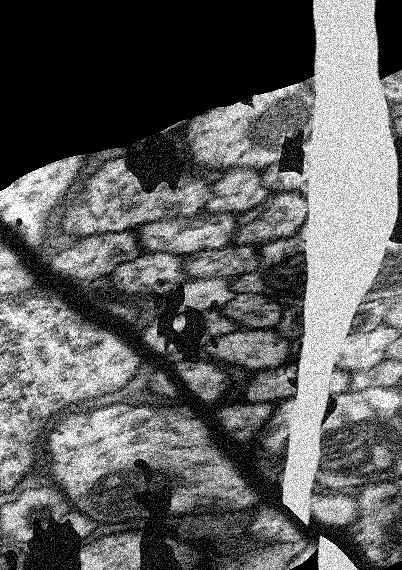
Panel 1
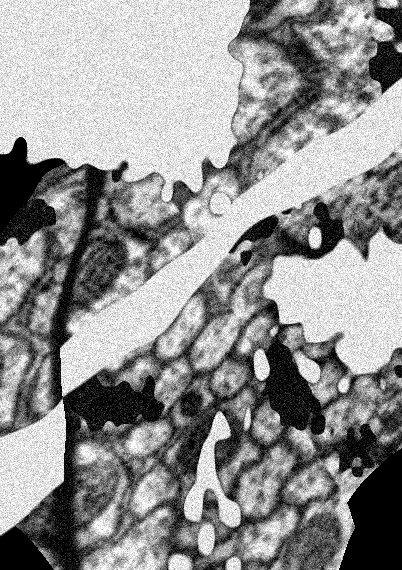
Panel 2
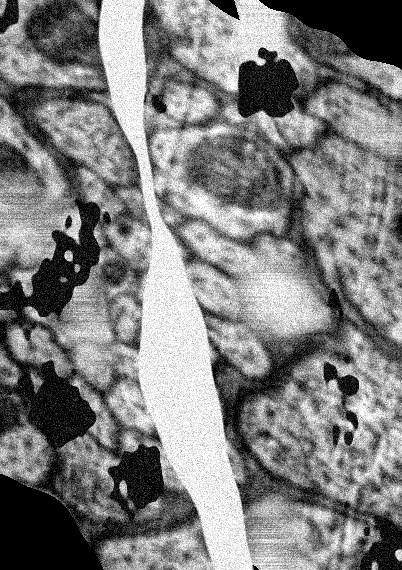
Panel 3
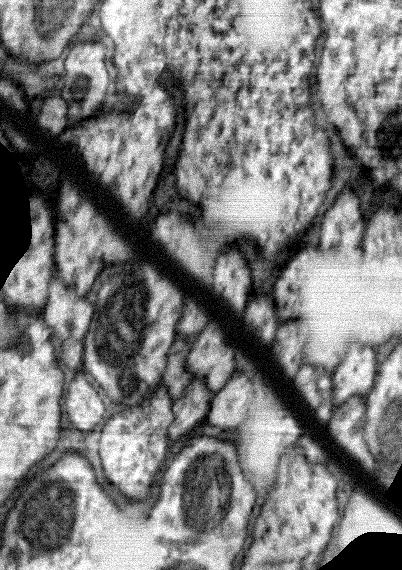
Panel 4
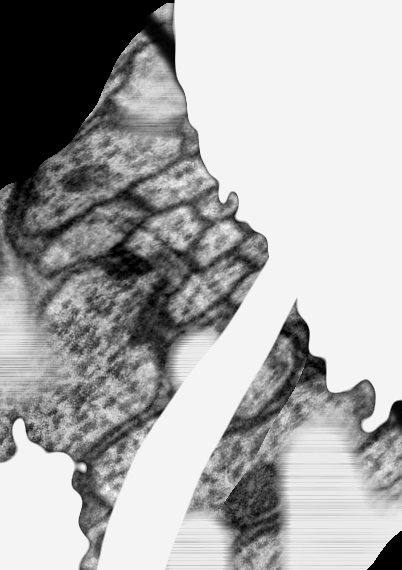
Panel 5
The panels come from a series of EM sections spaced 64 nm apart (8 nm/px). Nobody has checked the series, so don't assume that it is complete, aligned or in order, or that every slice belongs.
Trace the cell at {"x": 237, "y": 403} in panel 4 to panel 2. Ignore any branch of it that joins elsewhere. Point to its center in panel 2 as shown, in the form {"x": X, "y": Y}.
{"x": 145, "y": 440}

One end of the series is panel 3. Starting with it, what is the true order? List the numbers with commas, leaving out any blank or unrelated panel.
3, 2, 5, 1, 4

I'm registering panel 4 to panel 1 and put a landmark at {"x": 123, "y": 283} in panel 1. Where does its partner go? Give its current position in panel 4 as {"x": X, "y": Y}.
{"x": 301, "y": 257}

